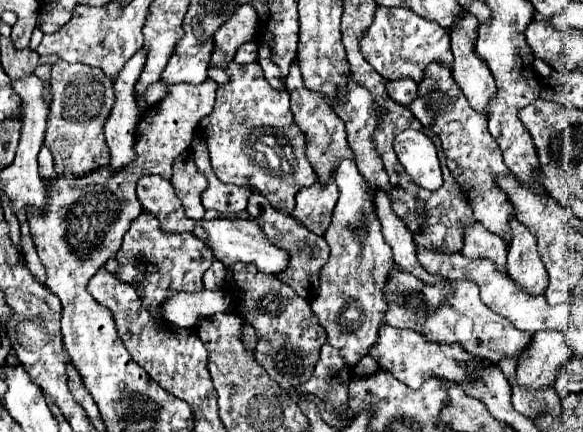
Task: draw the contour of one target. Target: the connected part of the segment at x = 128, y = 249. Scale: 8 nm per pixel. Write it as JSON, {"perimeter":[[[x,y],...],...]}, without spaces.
{"perimeter":[[[142,211],[140,219],[136,219],[124,235],[124,243],[116,253],[116,259],[120,263],[118,279],[144,289],[142,303],[152,315],[156,315],[158,305],[168,297],[168,289],[188,293],[202,289],[202,275],[212,263],[212,253],[192,233],[166,233],[160,229],[160,221],[152,213]]]}

